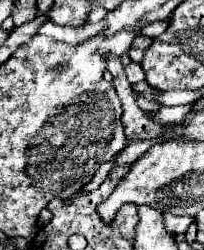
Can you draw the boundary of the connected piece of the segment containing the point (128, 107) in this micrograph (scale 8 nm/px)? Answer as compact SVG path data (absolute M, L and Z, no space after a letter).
M107 56L107 70L113 74L113 86L117 90L117 96L121 100L121 108L123 108L123 116L121 122L125 126L125 136L127 140L135 142L135 140L153 140L153 138L161 138L165 134L167 128L175 126L175 124L159 124L155 122L147 112L143 112L135 100L135 94L129 90L129 80L125 76L123 64L119 58L111 58Z

